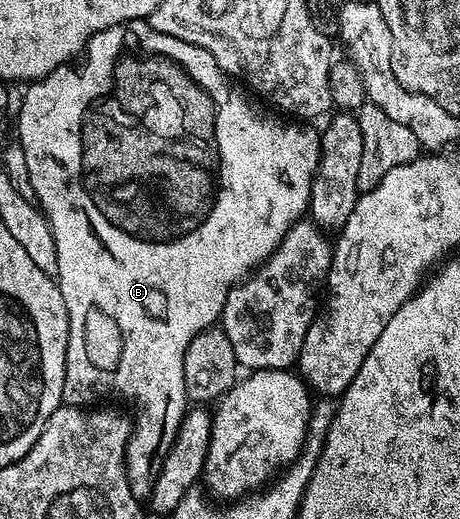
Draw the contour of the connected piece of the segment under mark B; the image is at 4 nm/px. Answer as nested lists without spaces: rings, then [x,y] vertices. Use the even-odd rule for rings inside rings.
[[[148,20],[124,21],[121,25],[113,25],[110,29],[96,33],[76,63],[61,65],[41,80],[32,82],[26,88],[29,90],[21,101],[21,114],[17,117],[16,140],[26,156],[27,171],[30,172],[36,200],[53,229],[57,248],[55,280],[61,287],[63,303],[69,316],[69,346],[61,400],[74,407],[88,406],[93,389],[102,385],[133,401],[137,408],[137,421],[135,417],[125,448],[125,474],[129,477],[131,491],[138,499],[152,498],[159,471],[163,471],[163,463],[169,454],[157,453],[155,415],[157,407],[165,407],[165,389],[173,389],[173,373],[183,373],[183,359],[191,339],[220,322],[229,290],[248,277],[262,261],[266,261],[277,250],[286,231],[306,216],[313,177],[321,161],[318,130],[308,129],[305,123],[288,125],[273,117],[260,117],[229,84],[230,78],[207,51],[183,39],[155,31]]]

